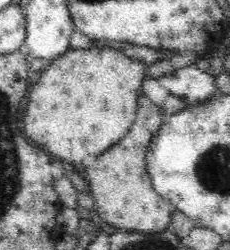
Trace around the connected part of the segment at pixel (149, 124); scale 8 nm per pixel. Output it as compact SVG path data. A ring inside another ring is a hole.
M140 93L137 115L130 130L116 144L99 154L96 164L86 168L83 178L94 199L98 223L109 230L118 227L124 228L124 231L156 234L171 228L172 204L154 189L146 163L148 144L160 130L163 120L162 109Z

